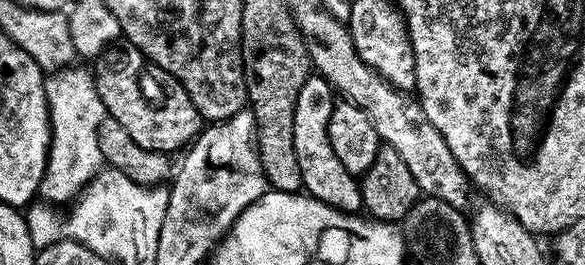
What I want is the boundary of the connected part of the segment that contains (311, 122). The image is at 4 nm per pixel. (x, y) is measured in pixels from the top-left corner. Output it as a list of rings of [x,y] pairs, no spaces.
[[[320,75],[309,76],[303,83],[299,99],[295,103],[295,155],[299,159],[301,183],[304,192],[316,201],[327,203],[341,213],[360,214],[363,206],[358,178],[352,177],[347,167],[339,163],[335,151],[331,151],[329,120],[334,104],[333,86]]]

